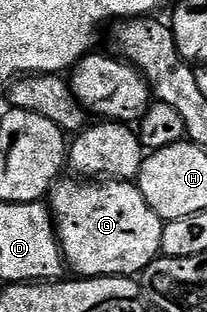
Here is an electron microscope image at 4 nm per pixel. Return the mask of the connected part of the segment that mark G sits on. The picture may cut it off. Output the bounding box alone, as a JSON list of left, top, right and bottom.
[50,179,165,278]

